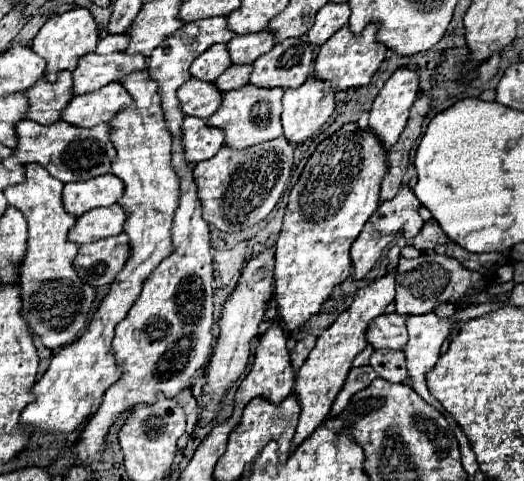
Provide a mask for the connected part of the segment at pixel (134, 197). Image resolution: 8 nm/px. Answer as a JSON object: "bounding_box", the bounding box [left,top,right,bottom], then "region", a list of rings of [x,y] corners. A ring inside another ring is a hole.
{"bounding_box":[20,69,180,433],"region":[[[146,69],[122,77],[118,83],[122,83],[132,97],[132,103],[122,107],[122,111],[118,111],[108,123],[110,141],[118,153],[112,161],[112,173],[124,181],[124,195],[118,199],[118,203],[126,211],[124,233],[130,237],[130,259],[118,273],[108,295],[98,305],[86,333],[52,357],[48,371],[34,385],[36,401],[22,411],[20,421],[24,425],[32,423],[34,429],[46,429],[50,433],[78,431],[100,407],[106,389],[118,381],[122,373],[112,351],[114,327],[136,303],[150,273],[174,251],[172,219],[180,201],[180,177],[172,167],[172,133],[166,127],[158,83],[152,81]]]}

